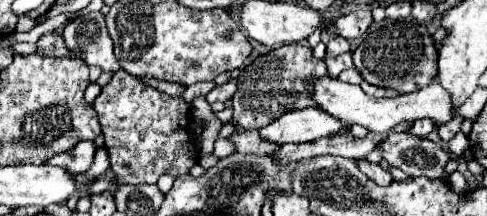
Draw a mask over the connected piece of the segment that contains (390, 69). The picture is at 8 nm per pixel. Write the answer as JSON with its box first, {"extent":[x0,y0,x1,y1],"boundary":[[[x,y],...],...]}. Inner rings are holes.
{"extent":[352,20,438,94],"boundary":[[[412,20],[392,22],[376,28],[352,52],[352,58],[354,58],[356,70],[368,84],[374,84],[380,88],[392,88],[392,90],[398,90],[400,94],[416,92],[428,86],[438,72],[436,44],[432,42],[426,26]]]}

